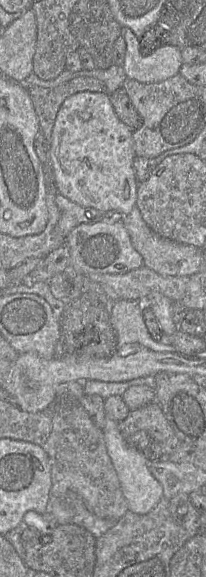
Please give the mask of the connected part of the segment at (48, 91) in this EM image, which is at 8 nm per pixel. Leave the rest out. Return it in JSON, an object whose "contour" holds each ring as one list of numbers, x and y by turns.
{"contour":[[76,77,55,88,39,86,26,88,39,120,40,132,49,142,49,146,56,115,66,98,84,91,106,93,104,83,94,77]]}

